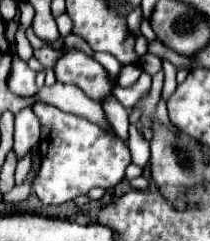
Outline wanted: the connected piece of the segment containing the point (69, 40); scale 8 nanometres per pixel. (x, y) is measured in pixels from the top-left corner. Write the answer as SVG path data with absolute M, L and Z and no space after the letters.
M69 34L67 37L63 38L64 46L67 48L76 48L93 56L94 51L91 49L89 44L80 36Z

